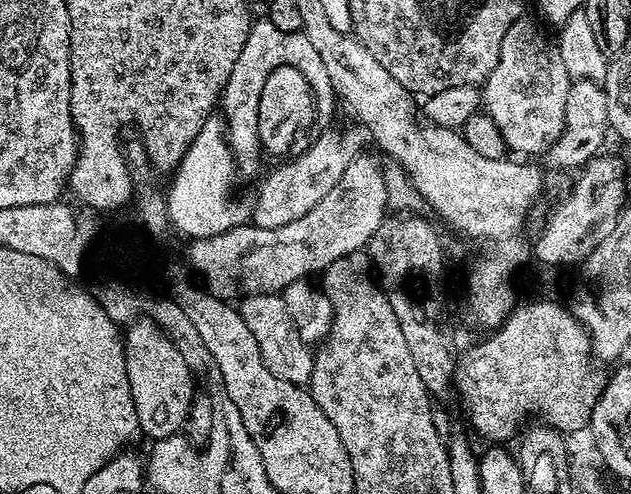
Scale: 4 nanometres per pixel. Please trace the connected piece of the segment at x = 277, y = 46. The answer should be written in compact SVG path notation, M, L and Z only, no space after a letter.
M266 18L256 19L249 30L249 38L245 38L245 46L241 46L241 55L233 65L233 74L229 74L229 82L223 88L221 97L221 119L227 133L227 144L231 147L231 158L236 169L251 176L261 157L259 131L257 130L257 110L259 109L259 92L265 86L265 78L273 74L281 66L293 66L305 74L305 78L314 76L317 82L326 81L325 66L321 58L313 50L306 34L301 32L286 32Z

